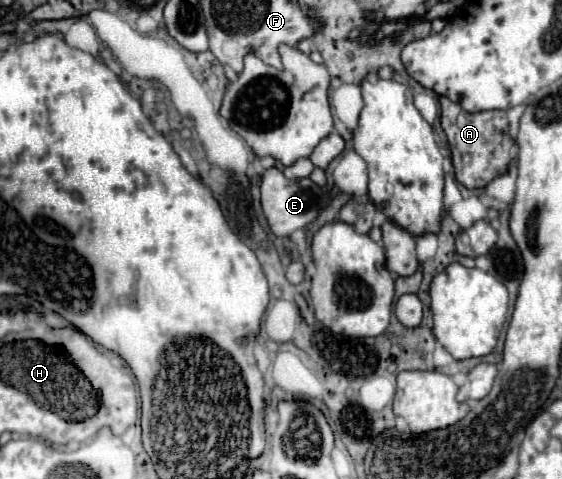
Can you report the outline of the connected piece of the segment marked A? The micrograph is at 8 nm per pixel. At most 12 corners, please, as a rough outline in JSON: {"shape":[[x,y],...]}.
{"shape":[[441,98],[455,178],[485,188],[509,166],[503,110]]}

